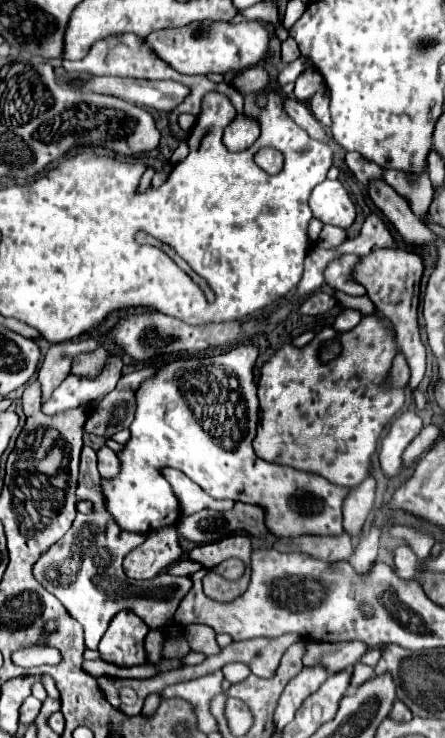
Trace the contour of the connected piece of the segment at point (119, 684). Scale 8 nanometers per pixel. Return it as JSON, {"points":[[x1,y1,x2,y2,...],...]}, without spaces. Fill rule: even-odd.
{"points":[[164,672,156,674,148,680,132,680,132,678,110,678,100,676,96,678,104,698,126,716,136,716,142,712,144,698,152,692,164,690]]}

